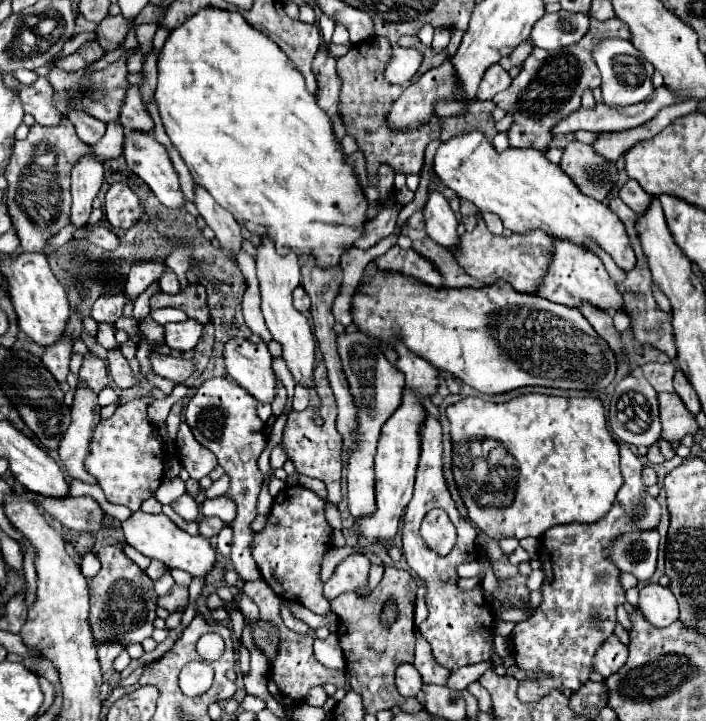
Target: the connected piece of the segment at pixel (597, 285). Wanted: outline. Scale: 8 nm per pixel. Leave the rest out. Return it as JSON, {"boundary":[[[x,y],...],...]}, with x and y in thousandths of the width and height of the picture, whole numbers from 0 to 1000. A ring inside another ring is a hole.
{"boundary":[[[785,333],[785,361],[782,361],[779,374],[776,374],[776,383],[771,386],[765,411],[776,413],[788,422],[807,424],[807,427],[819,427],[830,419],[847,430],[878,433],[884,427],[881,408],[875,405],[873,391],[861,383],[853,361],[847,355],[841,355],[839,350],[827,347],[824,341],[813,341],[813,338],[799,336],[799,333]]]}

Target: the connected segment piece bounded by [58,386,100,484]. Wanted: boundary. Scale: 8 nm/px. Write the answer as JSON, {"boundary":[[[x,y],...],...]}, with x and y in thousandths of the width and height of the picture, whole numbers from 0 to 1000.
{"boundary":[[[110,535],[105,544],[108,546],[105,546],[105,563],[102,563],[102,588],[88,605],[82,627],[102,663],[125,671],[136,671],[136,666],[119,649],[119,635],[125,630],[130,596],[142,585],[139,549],[119,535]]]}

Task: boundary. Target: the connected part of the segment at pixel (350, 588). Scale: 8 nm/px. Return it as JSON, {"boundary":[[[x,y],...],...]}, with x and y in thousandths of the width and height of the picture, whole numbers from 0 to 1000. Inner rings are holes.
{"boundary":[[[499,768],[487,779],[479,782],[473,799],[462,807],[459,824],[462,829],[476,829],[476,816],[490,816],[490,821],[510,821],[521,810],[524,777],[513,768]]]}

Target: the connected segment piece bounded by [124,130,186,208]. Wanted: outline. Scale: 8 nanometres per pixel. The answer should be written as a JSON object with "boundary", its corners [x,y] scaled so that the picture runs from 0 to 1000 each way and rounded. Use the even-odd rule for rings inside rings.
{"boundary":[[[178,183],[178,197],[176,197],[176,219],[181,233],[195,241],[210,258],[212,264],[221,269],[221,275],[235,286],[235,288],[261,288],[263,275],[255,264],[255,252],[252,252],[252,241],[241,225],[241,216],[235,211],[235,205],[229,200],[224,200],[218,194],[218,189],[210,189],[204,183]]]}

